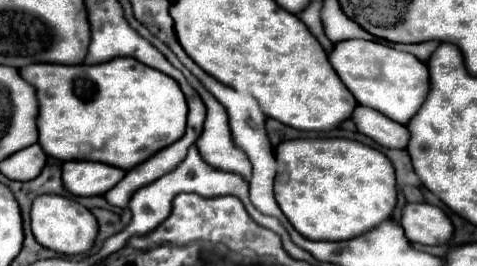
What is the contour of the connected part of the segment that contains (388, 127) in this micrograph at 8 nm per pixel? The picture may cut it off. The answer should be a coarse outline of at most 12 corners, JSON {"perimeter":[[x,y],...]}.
{"perimeter":[[355,106],[351,120],[385,148],[405,148],[407,128]]}

